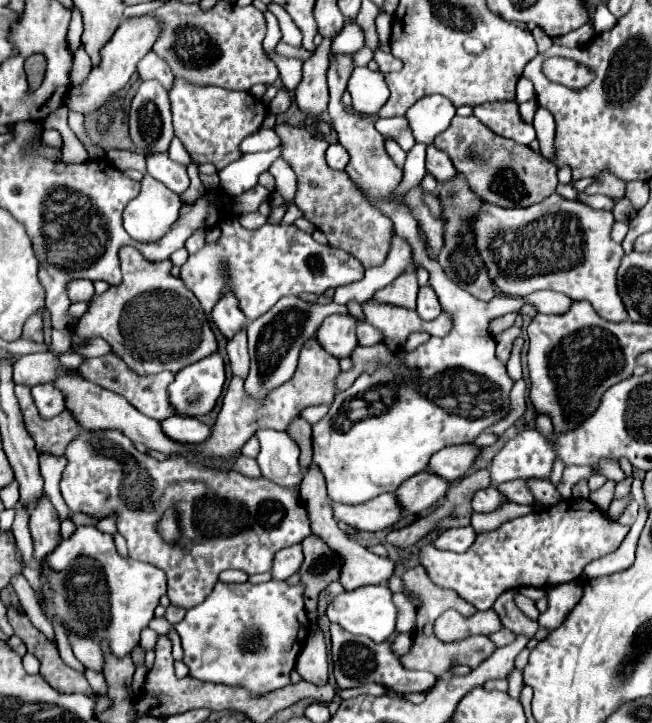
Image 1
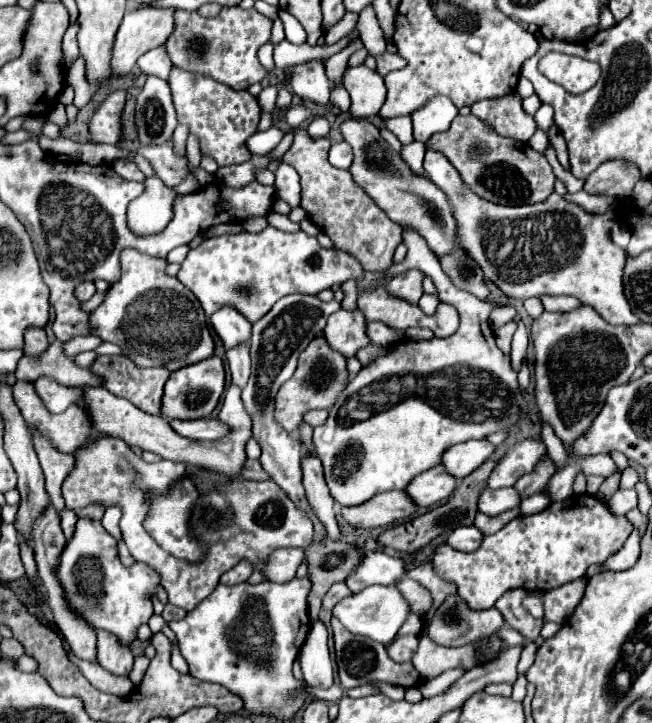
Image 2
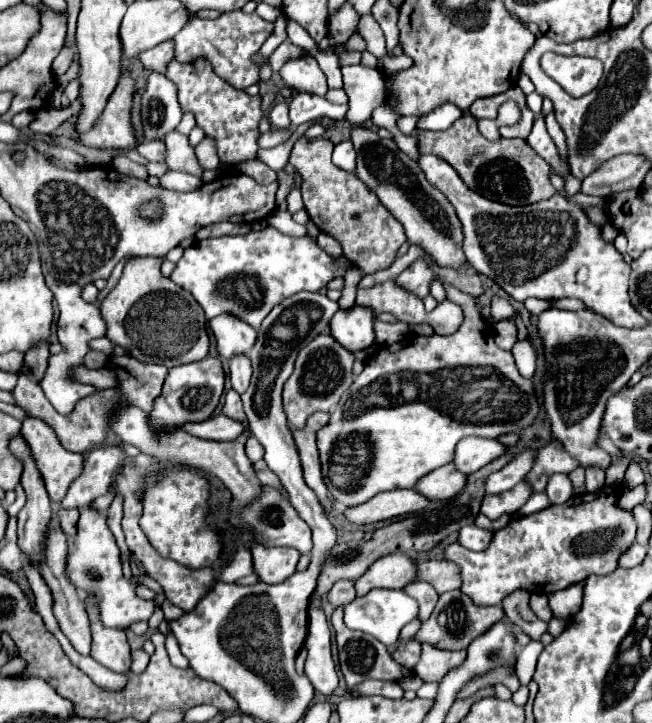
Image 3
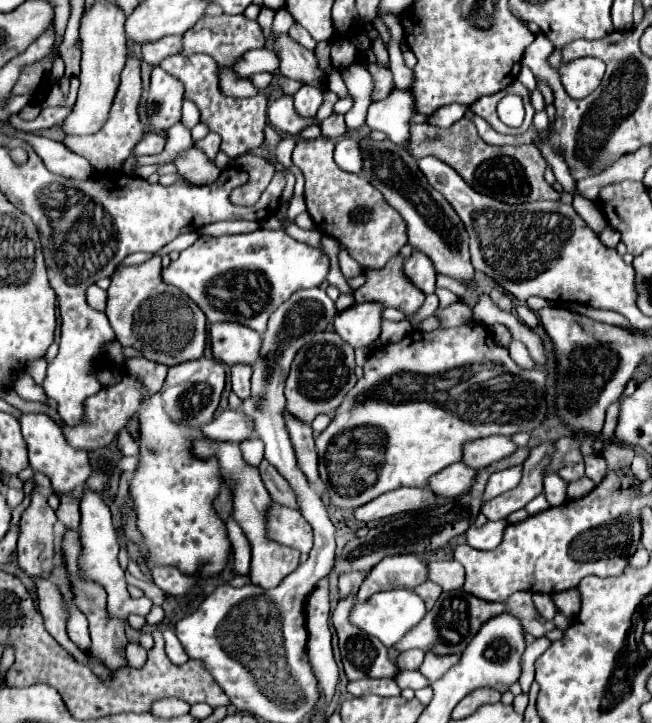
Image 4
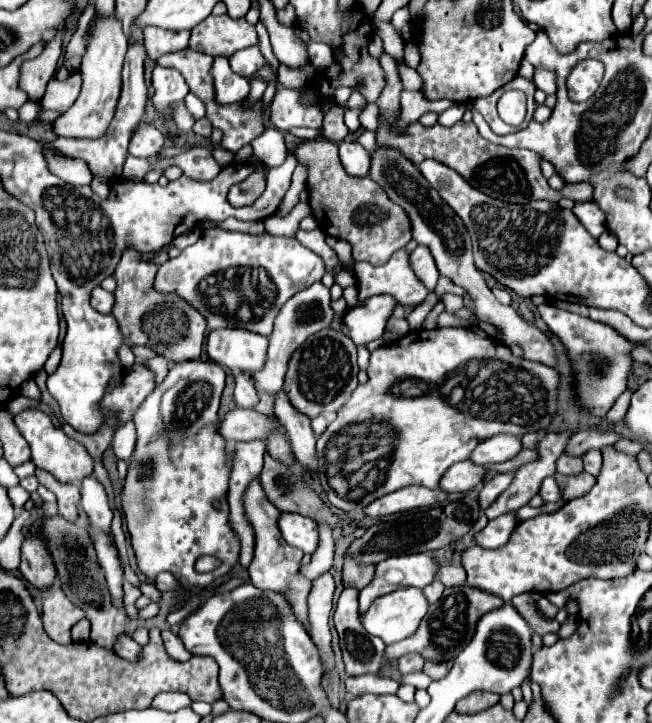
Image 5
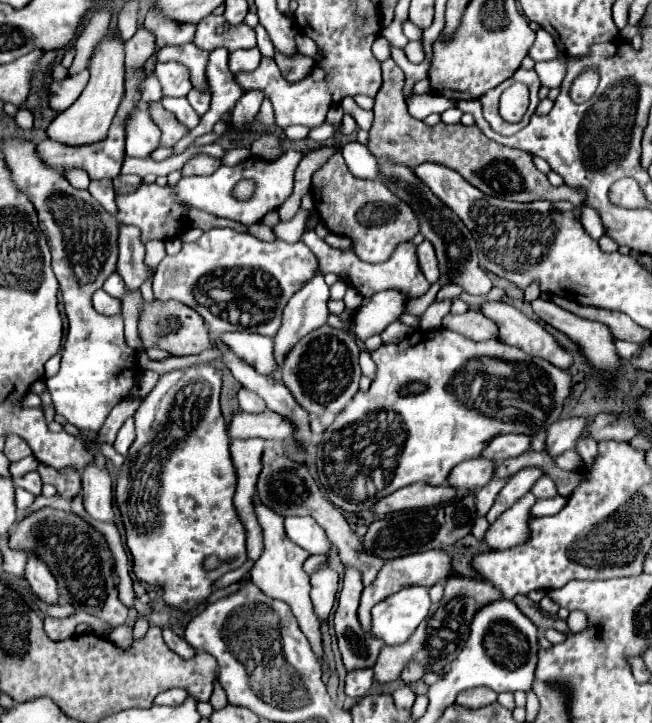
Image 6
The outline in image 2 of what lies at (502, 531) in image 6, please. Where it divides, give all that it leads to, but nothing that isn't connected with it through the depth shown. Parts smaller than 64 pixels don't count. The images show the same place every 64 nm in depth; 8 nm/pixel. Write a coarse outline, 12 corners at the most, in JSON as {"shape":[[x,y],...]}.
{"shape":[[476,526],[456,528],[446,544],[474,552],[484,534]]}

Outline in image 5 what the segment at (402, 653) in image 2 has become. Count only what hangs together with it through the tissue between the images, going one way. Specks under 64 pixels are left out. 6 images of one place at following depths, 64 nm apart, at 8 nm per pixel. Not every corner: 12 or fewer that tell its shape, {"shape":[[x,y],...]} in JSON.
{"shape":[[420,654],[402,656],[400,674],[422,672]]}

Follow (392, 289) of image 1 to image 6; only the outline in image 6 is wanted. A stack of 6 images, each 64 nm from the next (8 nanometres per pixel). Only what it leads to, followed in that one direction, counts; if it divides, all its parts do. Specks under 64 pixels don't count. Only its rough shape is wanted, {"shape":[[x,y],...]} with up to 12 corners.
{"shape":[[424,240],[418,246],[420,268],[428,282],[438,280],[434,246]]}

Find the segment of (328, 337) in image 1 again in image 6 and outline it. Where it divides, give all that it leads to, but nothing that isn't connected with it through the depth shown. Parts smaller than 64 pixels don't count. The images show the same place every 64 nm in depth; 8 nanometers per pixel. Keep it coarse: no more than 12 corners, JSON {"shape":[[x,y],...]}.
{"shape":[[400,290],[362,304],[350,326],[360,340],[380,334],[408,304]]}

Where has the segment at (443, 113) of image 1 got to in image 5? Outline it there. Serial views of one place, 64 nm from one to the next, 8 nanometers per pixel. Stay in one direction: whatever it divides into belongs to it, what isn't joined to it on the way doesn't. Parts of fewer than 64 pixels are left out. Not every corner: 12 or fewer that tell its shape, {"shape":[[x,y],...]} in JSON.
{"shape":[[454,104],[438,116],[442,126],[454,126],[462,120],[464,106]]}

